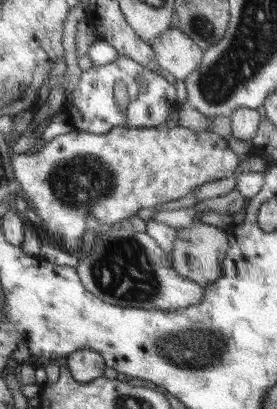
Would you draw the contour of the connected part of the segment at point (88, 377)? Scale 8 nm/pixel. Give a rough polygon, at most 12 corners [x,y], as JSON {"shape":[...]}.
{"shape":[[91,348],[64,359],[75,380],[104,375],[106,360]]}

